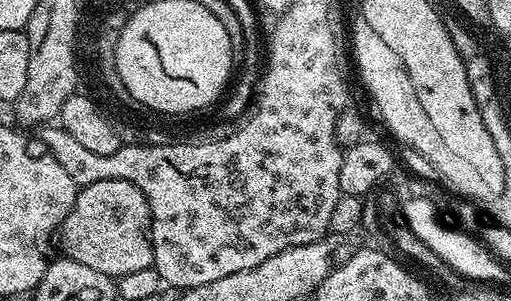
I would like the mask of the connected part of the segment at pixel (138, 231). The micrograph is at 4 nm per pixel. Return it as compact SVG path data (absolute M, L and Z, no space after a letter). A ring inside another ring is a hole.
M108 179L107 181L95 181L95 185L87 185L77 192L77 200L67 213L67 217L61 222L59 228L59 247L66 256L79 265L87 265L90 269L96 269L110 277L120 277L127 273L139 273L139 269L147 269L153 266L153 246L149 230L151 229L151 209L147 205L147 197L131 181L119 181Z

